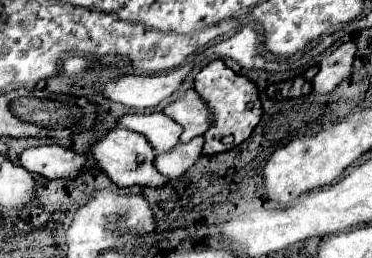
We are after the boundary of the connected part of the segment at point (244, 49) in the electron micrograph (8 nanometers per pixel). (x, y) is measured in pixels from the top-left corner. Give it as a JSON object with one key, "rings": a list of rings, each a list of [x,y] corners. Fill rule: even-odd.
{"rings":[[[245,26],[241,32],[237,32],[233,38],[223,40],[213,46],[215,56],[229,56],[243,68],[255,66],[255,56],[259,54],[261,38],[257,32],[253,32],[249,26]]]}

